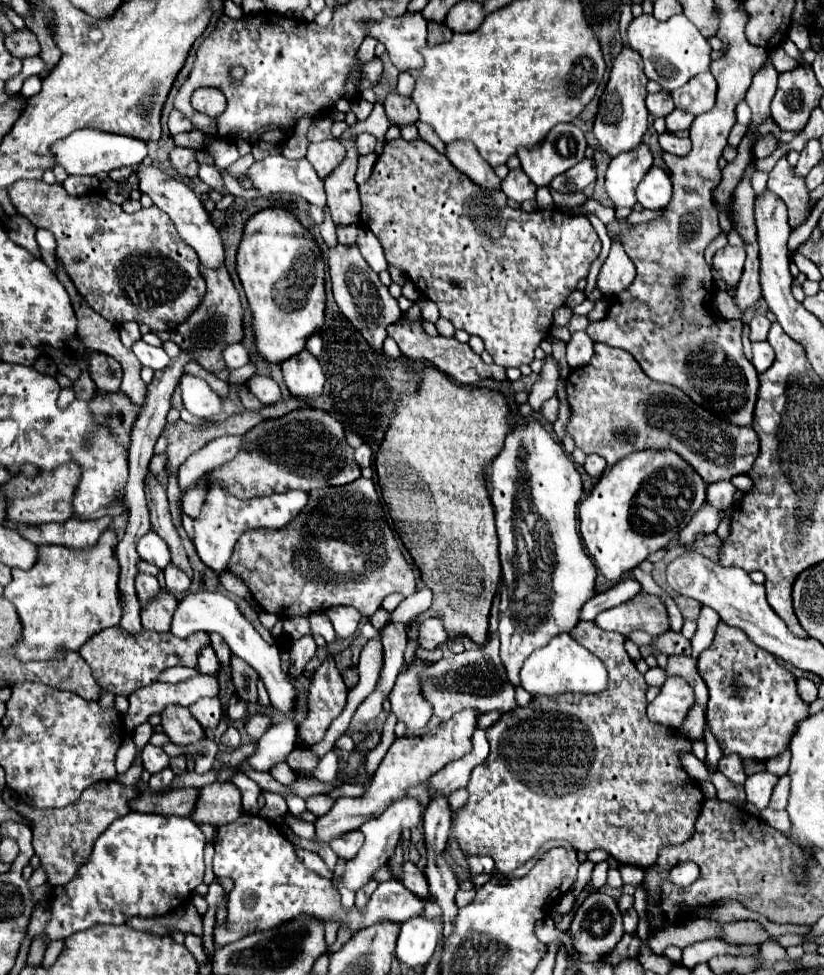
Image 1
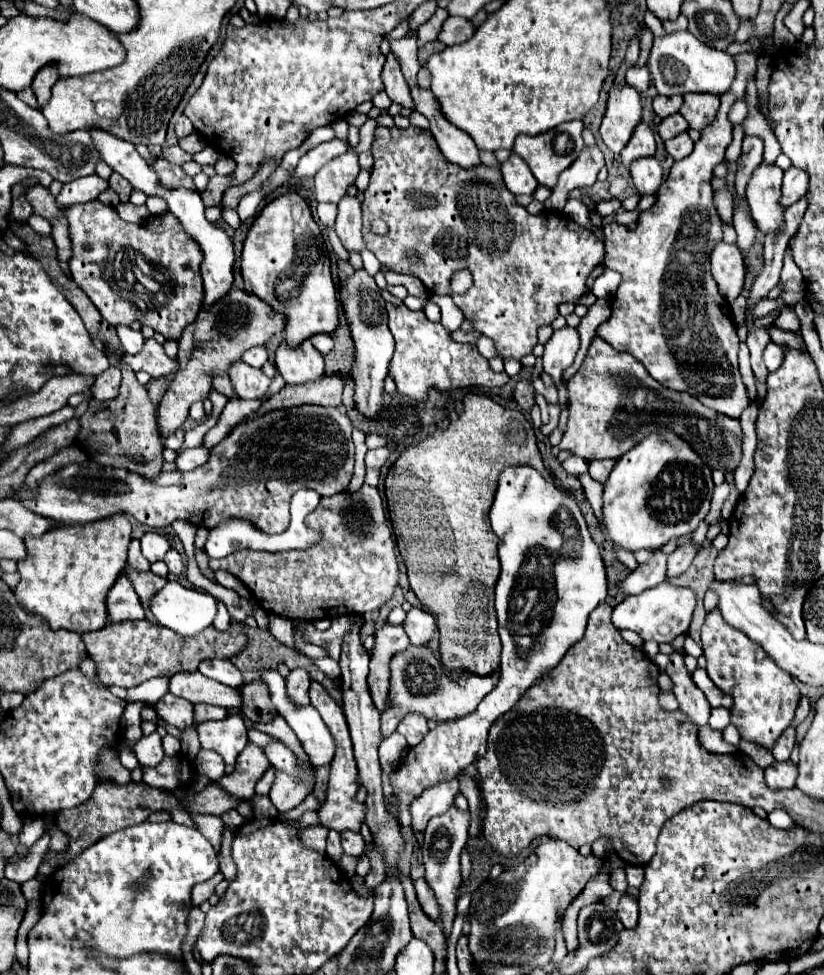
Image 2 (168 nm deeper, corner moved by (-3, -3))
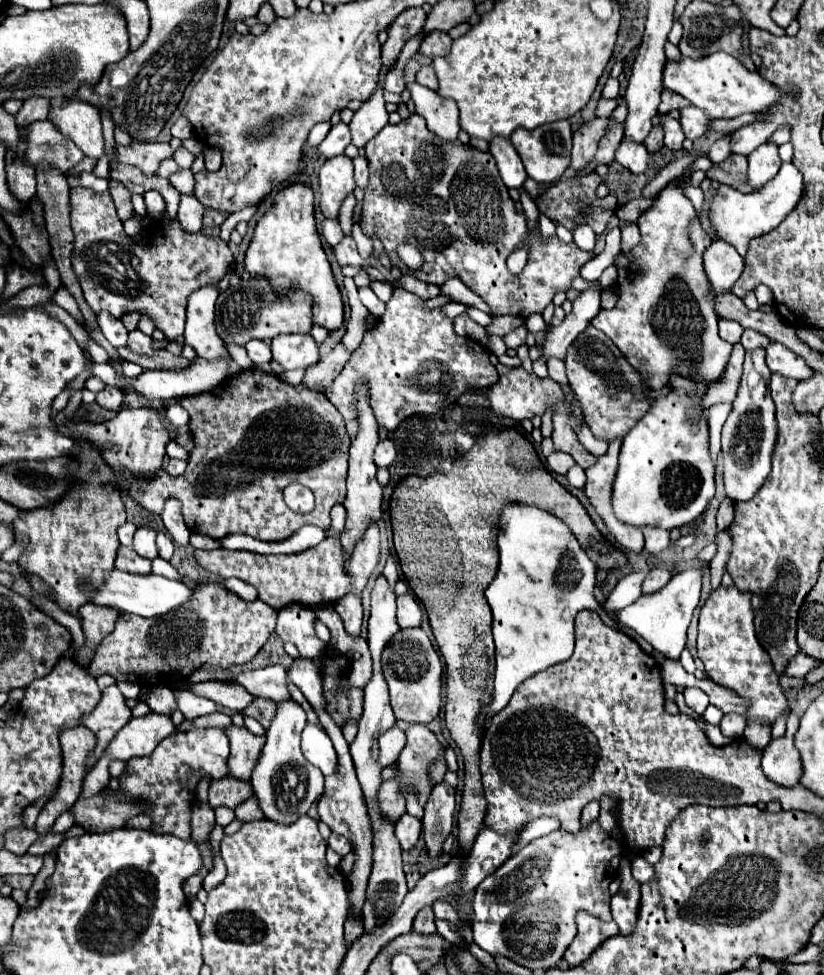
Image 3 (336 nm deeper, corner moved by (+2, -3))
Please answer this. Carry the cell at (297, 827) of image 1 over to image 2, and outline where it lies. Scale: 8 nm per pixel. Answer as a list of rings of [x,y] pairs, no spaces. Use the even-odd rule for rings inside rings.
[[[330,830],[330,834],[328,834],[326,854],[328,854],[336,864],[338,864],[338,862],[340,862],[340,858],[344,856],[344,850],[342,850],[342,846],[340,846],[340,834],[338,834],[336,830]]]

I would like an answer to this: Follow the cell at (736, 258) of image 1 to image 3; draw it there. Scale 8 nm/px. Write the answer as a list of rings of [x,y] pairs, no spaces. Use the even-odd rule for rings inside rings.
[[[713,240],[703,254],[703,260],[713,290],[717,294],[731,292],[733,284],[743,272],[743,258],[737,254],[737,250],[723,240]]]

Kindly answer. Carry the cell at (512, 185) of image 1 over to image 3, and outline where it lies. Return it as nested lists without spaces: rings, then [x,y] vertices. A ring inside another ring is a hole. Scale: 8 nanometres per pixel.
[[[495,138],[491,142],[489,152],[493,154],[493,158],[497,162],[497,168],[499,168],[499,174],[503,178],[505,186],[507,188],[521,188],[523,182],[527,180],[527,174],[525,174],[523,162],[521,162],[517,150],[513,148],[513,144],[509,140]]]

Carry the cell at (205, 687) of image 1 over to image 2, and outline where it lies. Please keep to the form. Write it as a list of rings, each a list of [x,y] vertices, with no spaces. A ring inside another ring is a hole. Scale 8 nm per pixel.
[[[184,672],[170,678],[170,692],[174,696],[190,696],[184,698],[192,704],[204,702],[214,704],[222,708],[240,708],[242,706],[242,694],[236,688],[224,686],[212,678],[202,676],[200,672]]]

